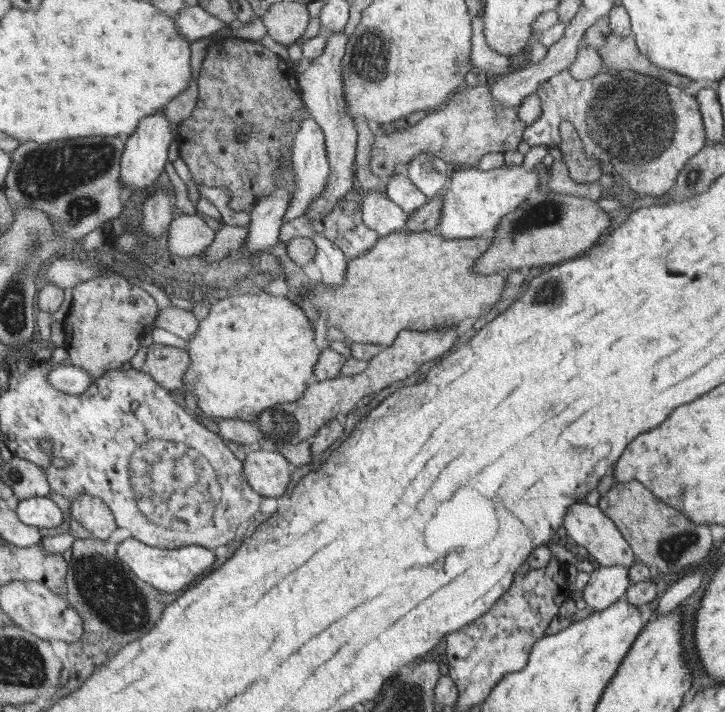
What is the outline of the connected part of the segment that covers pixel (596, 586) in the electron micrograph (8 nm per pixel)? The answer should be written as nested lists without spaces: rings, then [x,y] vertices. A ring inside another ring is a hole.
[[[601,566],[590,575],[584,589],[579,593],[586,606],[596,612],[614,604],[630,587],[629,569],[625,566]]]

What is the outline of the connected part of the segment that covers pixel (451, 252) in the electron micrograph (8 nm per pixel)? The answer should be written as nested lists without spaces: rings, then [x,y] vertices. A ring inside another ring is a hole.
[[[403,228],[399,232],[379,237],[377,243],[370,250],[367,250],[367,252],[365,252],[362,256],[348,259],[345,281],[342,286],[327,286],[327,284],[323,284],[321,281],[311,282],[311,287],[306,286],[305,295],[300,292],[298,296],[302,297],[302,299],[307,299],[314,304],[314,308],[318,309],[320,316],[325,318],[326,321],[329,321],[328,326],[339,326],[342,329],[342,332],[344,332],[347,336],[347,342],[349,344],[368,343],[386,347],[393,344],[401,330],[436,330],[437,328],[457,328],[457,326],[460,326],[464,320],[470,320],[470,318],[474,318],[474,320],[476,320],[477,318],[484,316],[482,314],[484,310],[491,310],[494,304],[501,299],[502,292],[504,292],[507,274],[496,273],[485,275],[477,273],[473,269],[475,262],[477,262],[477,260],[485,254],[491,244],[493,244],[493,240],[490,235],[478,238],[447,239],[446,237],[443,237],[437,229],[434,231],[408,231],[406,228]]]

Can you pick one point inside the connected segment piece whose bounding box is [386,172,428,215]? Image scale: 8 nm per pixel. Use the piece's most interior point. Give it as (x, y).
(400, 190)

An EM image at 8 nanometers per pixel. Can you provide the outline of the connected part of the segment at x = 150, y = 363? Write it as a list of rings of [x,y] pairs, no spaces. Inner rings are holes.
[[[152,343],[148,347],[144,372],[166,390],[180,391],[182,379],[190,367],[190,355],[184,348]]]

